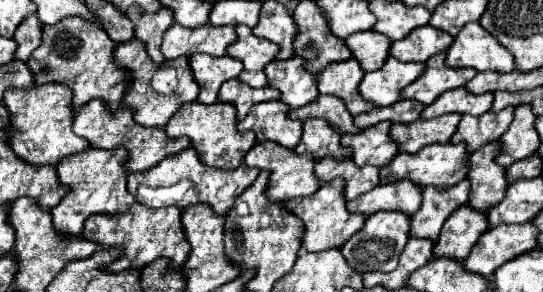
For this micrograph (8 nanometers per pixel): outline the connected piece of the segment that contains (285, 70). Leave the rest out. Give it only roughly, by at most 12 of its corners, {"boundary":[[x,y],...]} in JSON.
{"boundary":[[302,58],[270,62],[268,86],[288,110],[318,96]]}

